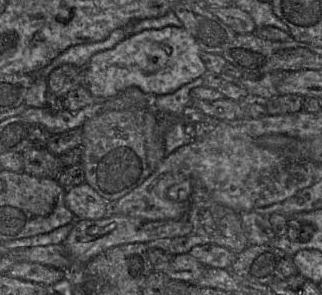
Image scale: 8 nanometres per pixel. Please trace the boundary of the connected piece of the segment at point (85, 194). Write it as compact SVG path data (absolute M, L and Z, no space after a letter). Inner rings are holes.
M85 182L66 189L64 201L76 220L98 220L112 214L111 203Z

